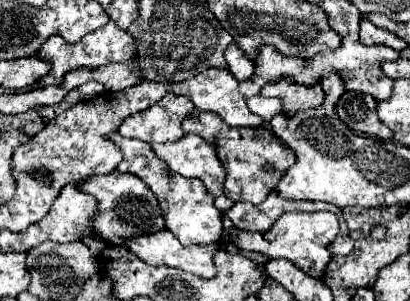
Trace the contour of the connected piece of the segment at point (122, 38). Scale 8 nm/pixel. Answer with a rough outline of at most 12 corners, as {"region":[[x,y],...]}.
{"region":[[112,20],[76,44],[50,36],[40,86],[62,84],[76,68],[128,62],[136,40]]}

